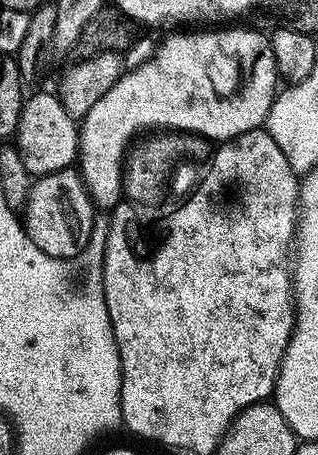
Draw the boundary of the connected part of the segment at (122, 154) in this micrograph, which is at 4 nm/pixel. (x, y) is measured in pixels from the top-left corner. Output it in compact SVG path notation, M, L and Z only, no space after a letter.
M218 26L213 30L178 30L175 36L170 36L158 49L155 50L154 56L150 56L143 62L139 68L123 71L122 76L114 83L112 90L108 90L108 94L104 94L104 98L100 98L100 102L96 102L96 106L92 106L92 110L88 110L88 114L81 117L80 127L78 130L78 159L76 167L81 175L82 183L85 184L90 199L95 205L102 210L112 210L123 199L124 196L124 161L127 159L128 151L126 147L130 144L130 139L137 132L142 132L145 128L158 128L154 130L169 130L174 134L191 134L195 132L198 136L203 136L206 140L214 140L213 142L225 142L234 140L240 134L244 134L253 128L261 128L265 125L270 107L274 101L276 93L280 88L280 77L276 70L276 58L272 54L272 46L270 45L269 35L264 31L257 32L254 28L234 28L238 26Z

